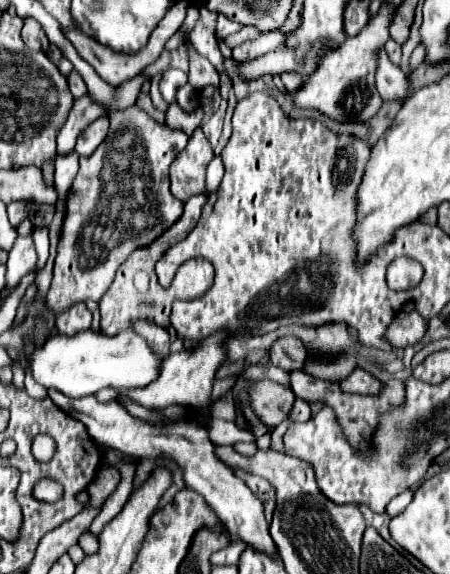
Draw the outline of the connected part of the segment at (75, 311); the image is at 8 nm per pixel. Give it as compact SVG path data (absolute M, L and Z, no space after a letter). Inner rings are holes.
M76 303L70 309L66 309L66 313L56 315L56 329L62 335L76 335L78 331L90 329L90 321L92 313L86 309L86 305Z

